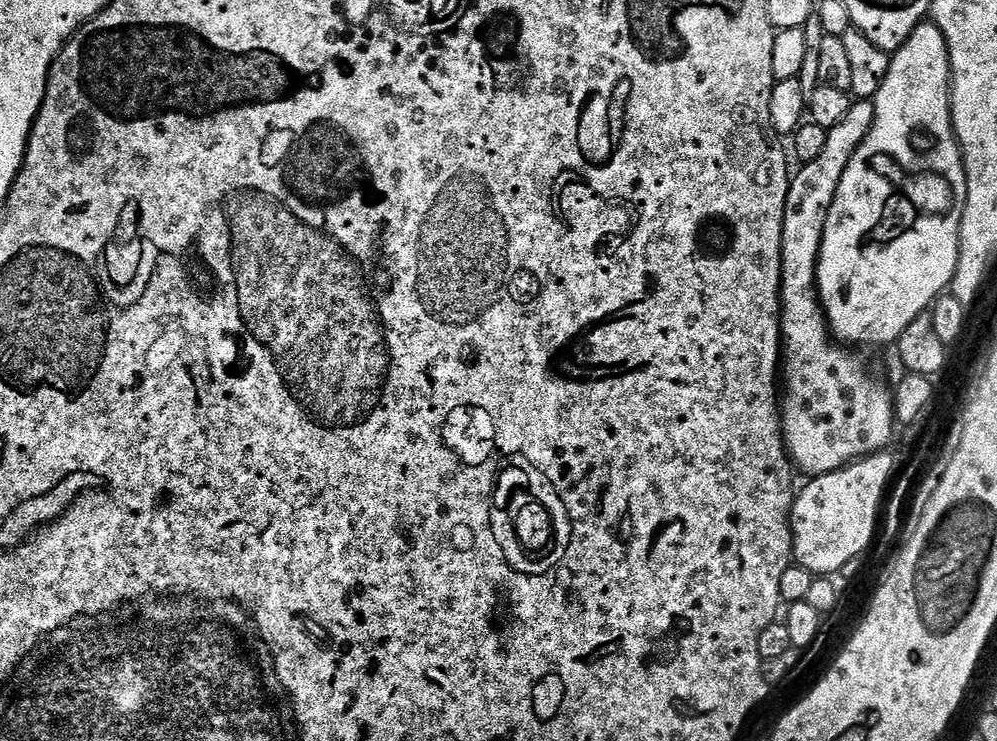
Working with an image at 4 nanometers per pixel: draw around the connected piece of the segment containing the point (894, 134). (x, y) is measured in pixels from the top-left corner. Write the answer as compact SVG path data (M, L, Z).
M931 22L919 24L914 34L906 38L904 45L897 52L891 53L891 58L886 82L882 82L882 90L878 90L874 101L874 126L870 126L870 134L866 134L862 146L854 150L854 158L850 158L850 166L846 166L842 182L838 182L830 214L826 218L820 257L816 263L816 291L820 293L824 316L828 319L828 327L833 337L845 346L869 344L872 348L880 348L883 344L895 345L902 330L906 330L906 326L910 326L914 318L929 311L936 303L936 299L951 285L958 266L960 223L966 206L968 183L964 173L964 158L960 154L960 145L956 143L956 131L952 128L952 71L944 35L937 24Z

